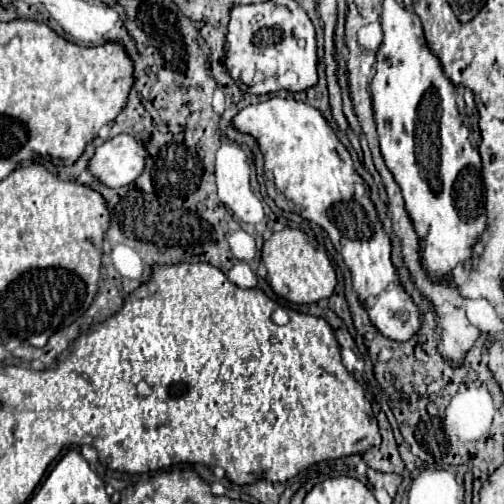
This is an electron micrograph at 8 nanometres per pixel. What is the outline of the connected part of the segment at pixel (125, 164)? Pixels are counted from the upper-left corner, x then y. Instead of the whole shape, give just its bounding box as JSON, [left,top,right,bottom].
[88,135,148,187]

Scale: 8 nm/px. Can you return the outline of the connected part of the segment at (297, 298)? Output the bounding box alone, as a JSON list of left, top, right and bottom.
[262,227,336,303]

